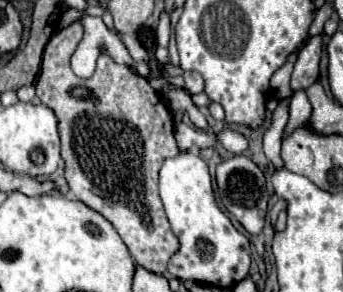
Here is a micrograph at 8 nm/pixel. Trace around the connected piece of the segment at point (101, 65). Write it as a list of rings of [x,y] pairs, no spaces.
[[[79,22],[71,24],[69,28],[57,32],[43,52],[41,72],[37,78],[37,96],[45,106],[49,106],[59,120],[59,134],[61,134],[61,156],[65,160],[65,178],[81,202],[89,208],[105,216],[119,236],[123,238],[125,246],[129,248],[133,260],[149,272],[165,274],[169,258],[179,250],[179,238],[173,234],[163,202],[157,190],[157,174],[165,158],[171,158],[179,152],[175,136],[173,136],[173,120],[163,104],[161,96],[147,84],[145,78],[137,76],[129,66],[119,66],[111,60],[111,56],[101,54],[97,60],[95,76],[79,78],[73,74],[69,60],[75,48],[83,38],[83,26]]]

